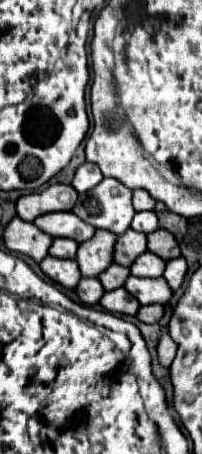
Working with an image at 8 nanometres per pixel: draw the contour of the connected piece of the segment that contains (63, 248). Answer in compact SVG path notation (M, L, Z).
M58 237L58 239L54 239L54 241L52 241L50 255L60 257L60 259L74 259L74 257L76 257L76 249L78 249L78 243L76 243L76 241Z

